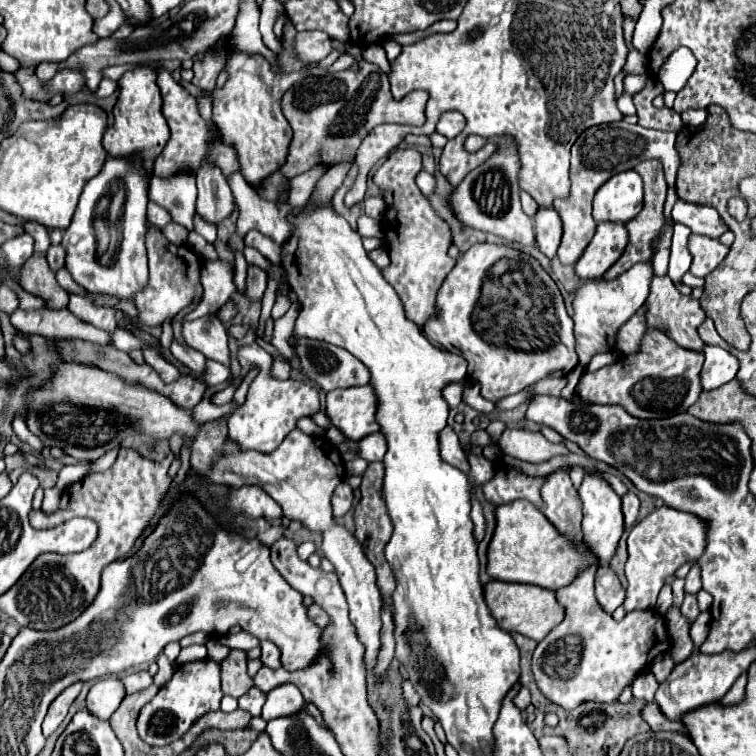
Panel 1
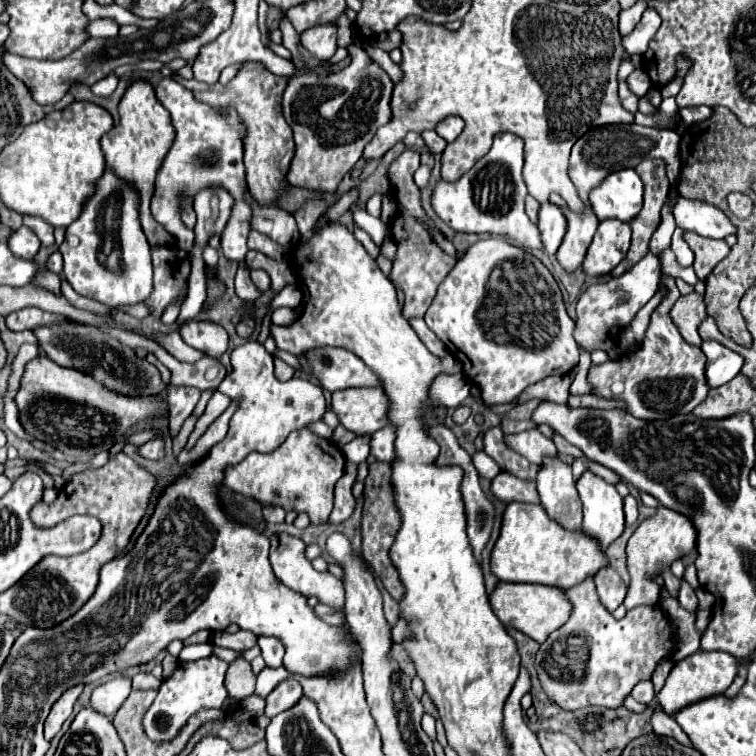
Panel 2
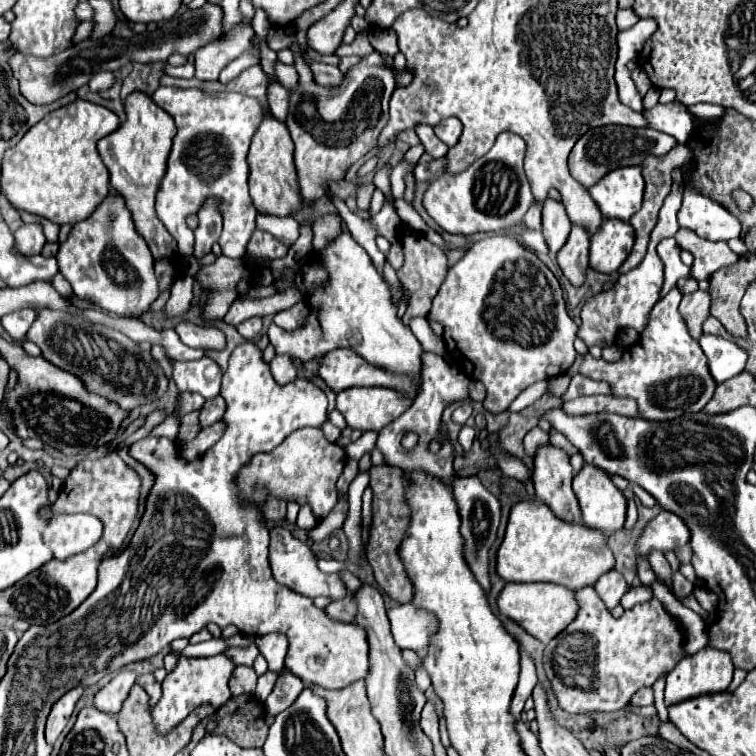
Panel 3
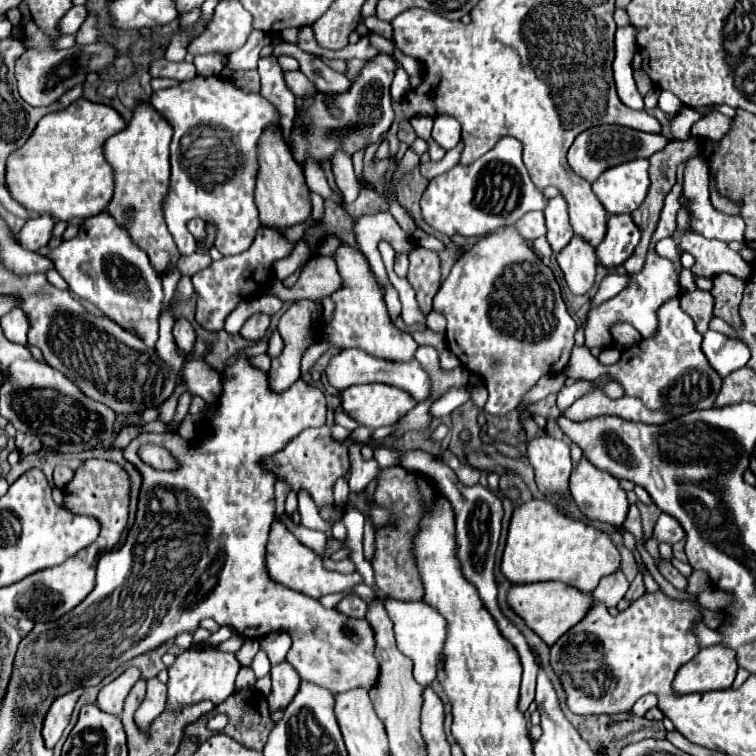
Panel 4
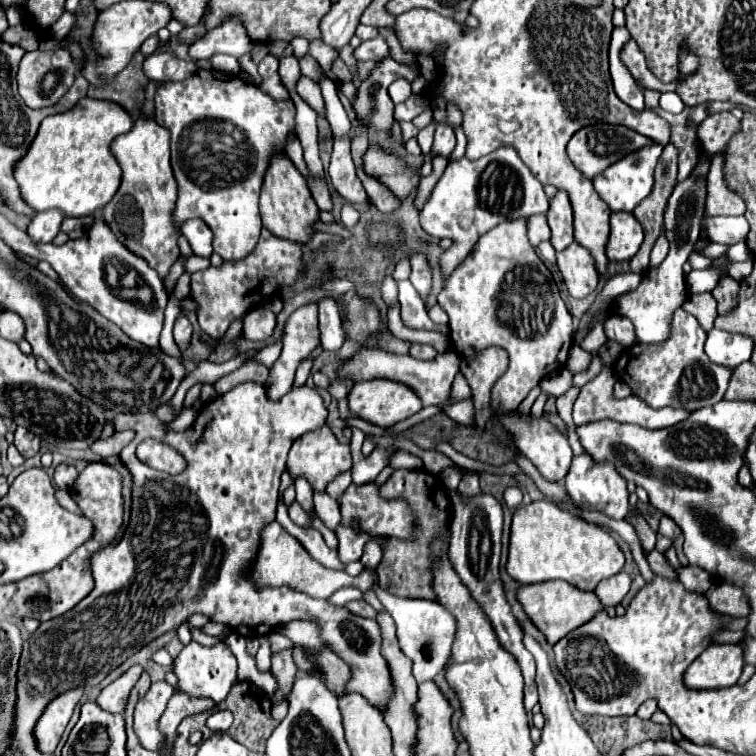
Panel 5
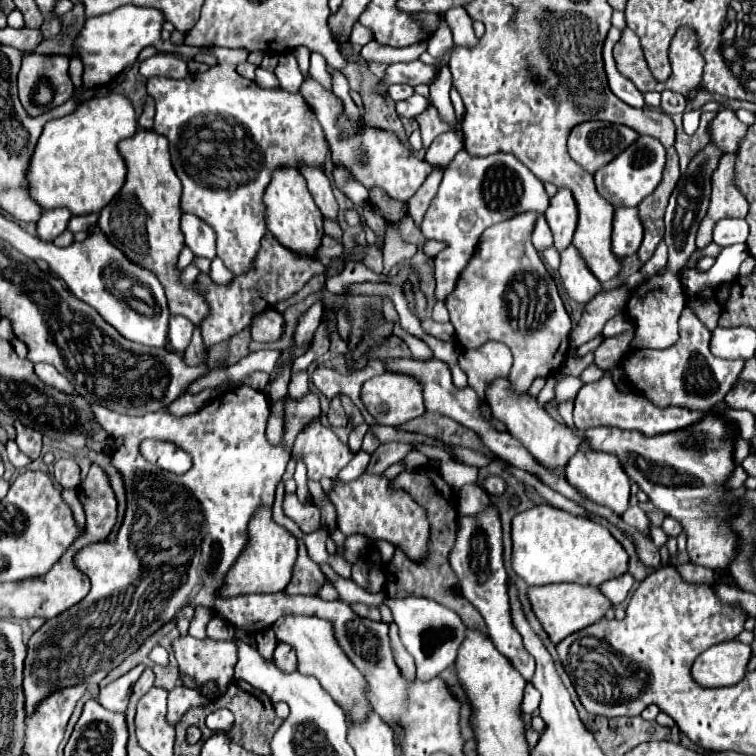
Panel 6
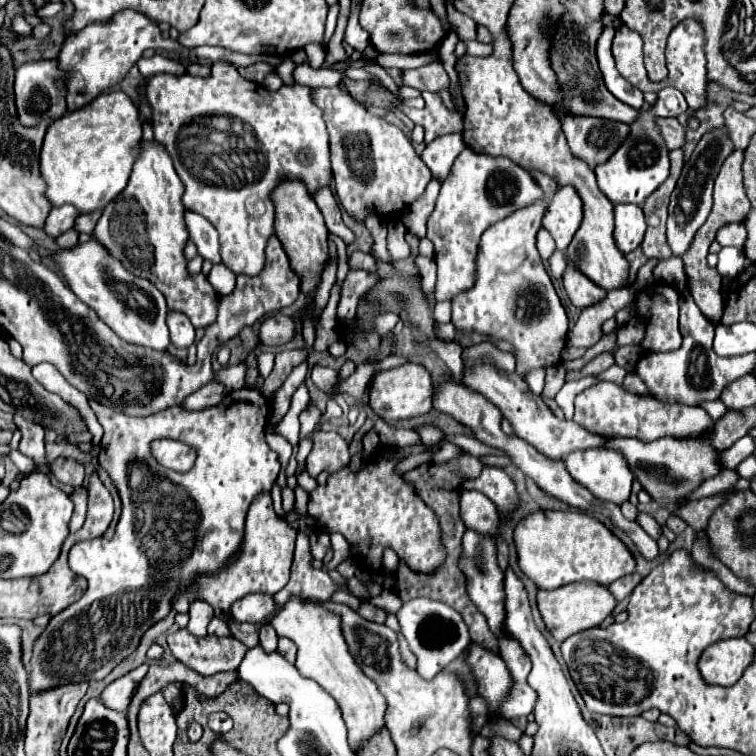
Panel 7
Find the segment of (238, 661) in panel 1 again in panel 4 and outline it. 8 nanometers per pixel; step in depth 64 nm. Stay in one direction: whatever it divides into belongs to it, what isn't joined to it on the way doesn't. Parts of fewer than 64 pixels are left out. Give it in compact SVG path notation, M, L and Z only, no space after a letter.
M242 666L238 672L238 678L236 678L236 690L242 690L242 688L248 688L248 686L254 686L257 678L251 667Z

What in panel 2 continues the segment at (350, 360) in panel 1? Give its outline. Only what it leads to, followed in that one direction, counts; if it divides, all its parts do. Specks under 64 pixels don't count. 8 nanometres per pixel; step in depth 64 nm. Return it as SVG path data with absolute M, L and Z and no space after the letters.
M316 348L306 354L312 374L330 390L344 390L352 386L380 386L380 378L350 350L344 348Z

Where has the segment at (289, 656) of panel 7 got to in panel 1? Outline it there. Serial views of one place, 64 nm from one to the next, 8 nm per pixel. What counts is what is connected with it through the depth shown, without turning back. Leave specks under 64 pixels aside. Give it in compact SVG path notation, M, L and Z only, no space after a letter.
M294 684L278 686L272 692L268 692L266 704L262 708L262 718L272 720L272 718L278 718L278 716L294 714L294 712L300 710L302 704L304 704L302 692Z

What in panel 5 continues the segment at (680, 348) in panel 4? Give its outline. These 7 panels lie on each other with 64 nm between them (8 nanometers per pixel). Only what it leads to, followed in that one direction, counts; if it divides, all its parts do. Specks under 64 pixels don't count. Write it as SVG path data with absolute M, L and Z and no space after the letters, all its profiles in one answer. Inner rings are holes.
M676 310L672 320L672 336L658 346L642 346L640 356L622 354L616 362L616 372L624 378L632 392L640 396L652 408L684 408L684 410L700 410L704 406L712 406L724 398L728 388L728 380L732 376L732 368L722 368L720 364L712 364L704 352L706 332L700 328L698 320L684 312ZM574 344L574 346L570 348L566 368L572 372L572 374L576 374L576 372L586 370L588 364L590 364L590 354L584 352L580 346ZM632 369L632 374L628 373ZM690 396L690 398L688 398Z

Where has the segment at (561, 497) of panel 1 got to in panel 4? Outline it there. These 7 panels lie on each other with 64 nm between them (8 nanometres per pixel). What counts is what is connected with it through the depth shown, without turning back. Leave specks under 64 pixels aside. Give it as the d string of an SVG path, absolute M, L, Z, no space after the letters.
M542 434L534 440L526 440L526 452L536 472L536 484L544 496L552 492L568 492L572 462L570 448L566 442Z

